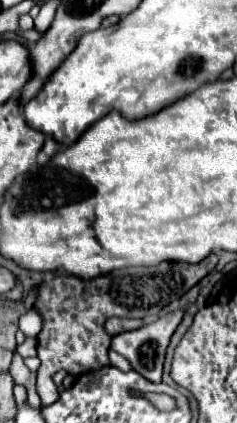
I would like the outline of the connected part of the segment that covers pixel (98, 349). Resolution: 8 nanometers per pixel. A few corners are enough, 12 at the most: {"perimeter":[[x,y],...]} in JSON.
{"perimeter":[[170,262],[40,284],[42,406],[52,374],[110,364],[108,318],[170,304]]}

